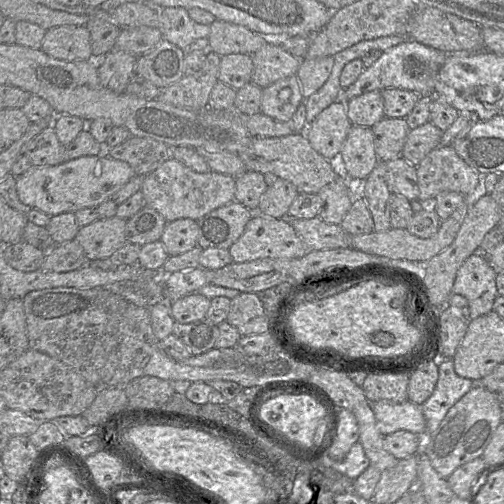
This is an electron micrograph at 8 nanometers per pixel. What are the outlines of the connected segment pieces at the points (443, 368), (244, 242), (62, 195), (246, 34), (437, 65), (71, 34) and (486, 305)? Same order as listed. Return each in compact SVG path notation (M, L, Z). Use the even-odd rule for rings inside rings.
M452 358L438 360L438 380L433 393L421 405L426 420L426 435L436 431L448 410L459 401L475 382L457 375Z
M254 213L243 234L229 248L234 263L260 259L295 259L306 254L306 246L287 218Z
M102 153L83 156L55 166L31 166L16 177L16 191L20 201L40 210L49 217L83 208L96 208L111 198L135 173L124 161L112 159Z
M216 19L210 24L209 49L219 56L244 53L253 55L267 41L254 31L238 24Z
M405 39L381 53L379 58L368 68L364 68L356 81L343 89L342 99L348 99L373 90L398 88L410 90L420 97L431 97L434 94L436 75L443 65L447 54L428 47L420 42Z
M63 25L46 30L40 49L59 60L93 60L86 25Z
M473 253L460 266L452 293L468 300L471 320L493 310L498 296L496 277L496 269L482 253Z

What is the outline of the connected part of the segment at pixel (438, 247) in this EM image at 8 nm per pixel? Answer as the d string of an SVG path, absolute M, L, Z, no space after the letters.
M465 197L464 202L451 214L451 216L446 220L441 221L436 234L427 239L417 237L408 232L407 229L391 228L387 231L372 232L367 235L351 236L351 247L364 253L370 253L371 255L391 259L407 259L418 264L425 264L431 258L445 250L454 241L469 208L469 201Z

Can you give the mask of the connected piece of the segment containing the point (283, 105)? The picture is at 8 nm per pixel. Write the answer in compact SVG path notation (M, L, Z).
M296 74L291 75L262 89L261 113L278 121L290 122L304 101L299 80Z

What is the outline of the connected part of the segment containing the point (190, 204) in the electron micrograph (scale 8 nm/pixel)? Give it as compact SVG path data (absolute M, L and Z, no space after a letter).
M170 158L142 179L141 192L145 204L161 214L167 223L177 219L204 217L211 211L235 201L235 177L215 171L197 173Z

